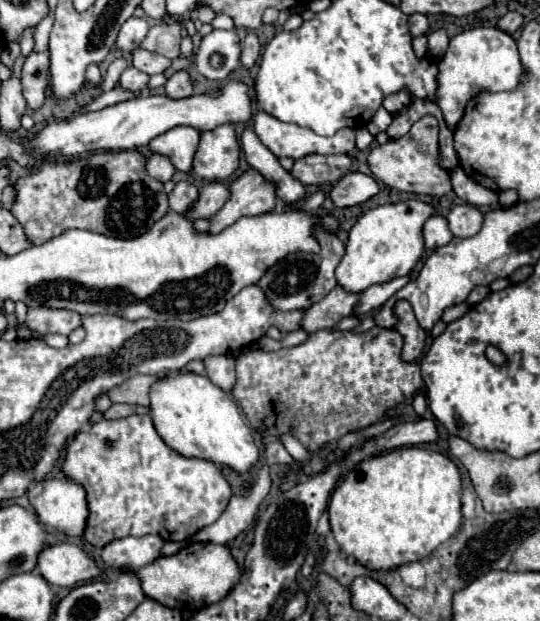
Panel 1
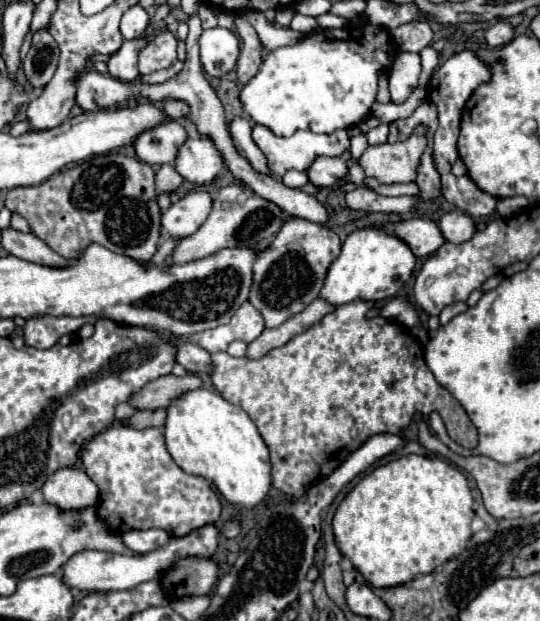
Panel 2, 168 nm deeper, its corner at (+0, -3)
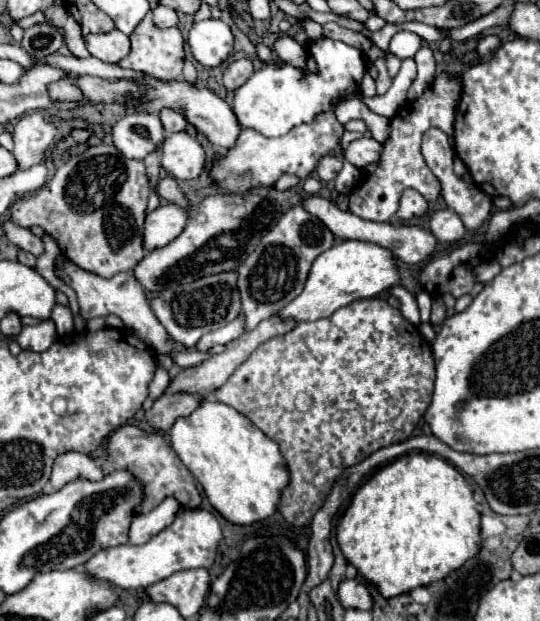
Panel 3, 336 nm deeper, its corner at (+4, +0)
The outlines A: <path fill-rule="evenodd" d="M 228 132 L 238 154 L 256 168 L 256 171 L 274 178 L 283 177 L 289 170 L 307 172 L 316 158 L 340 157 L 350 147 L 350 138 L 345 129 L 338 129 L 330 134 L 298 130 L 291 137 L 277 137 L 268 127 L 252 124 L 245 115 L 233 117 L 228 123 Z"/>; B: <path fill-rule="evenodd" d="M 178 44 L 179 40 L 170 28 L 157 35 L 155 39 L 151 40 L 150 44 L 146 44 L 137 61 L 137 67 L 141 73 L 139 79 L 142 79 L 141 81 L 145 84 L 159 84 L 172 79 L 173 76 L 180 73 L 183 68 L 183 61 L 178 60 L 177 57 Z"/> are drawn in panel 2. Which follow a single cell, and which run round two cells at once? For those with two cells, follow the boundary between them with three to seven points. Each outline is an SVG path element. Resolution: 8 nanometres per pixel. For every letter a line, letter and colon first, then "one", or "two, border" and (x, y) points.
A: two, border (252, 124), (251, 138), (263, 154), (269, 173)
B: two, border (177, 60), (166, 69), (158, 69), (141, 74)

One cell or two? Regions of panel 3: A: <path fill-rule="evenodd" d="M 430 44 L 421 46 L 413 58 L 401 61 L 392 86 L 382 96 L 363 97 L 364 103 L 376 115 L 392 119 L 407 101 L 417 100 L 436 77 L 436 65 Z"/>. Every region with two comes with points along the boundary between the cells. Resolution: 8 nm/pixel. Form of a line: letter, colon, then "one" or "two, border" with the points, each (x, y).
A: two, border (412, 59), (416, 64), (416, 74), (407, 90), (407, 100)

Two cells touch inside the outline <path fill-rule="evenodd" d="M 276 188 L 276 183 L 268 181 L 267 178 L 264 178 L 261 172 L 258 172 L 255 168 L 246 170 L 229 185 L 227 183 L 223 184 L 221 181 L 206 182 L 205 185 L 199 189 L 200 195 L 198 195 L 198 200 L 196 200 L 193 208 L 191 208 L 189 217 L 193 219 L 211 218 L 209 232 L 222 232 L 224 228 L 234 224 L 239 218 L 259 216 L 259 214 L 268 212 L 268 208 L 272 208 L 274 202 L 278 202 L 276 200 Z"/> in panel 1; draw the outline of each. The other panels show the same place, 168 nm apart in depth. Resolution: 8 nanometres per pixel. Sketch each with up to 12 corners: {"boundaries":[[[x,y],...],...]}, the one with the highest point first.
{"boundaries":[[[255,170],[229,184],[230,198],[211,216],[222,232],[268,212],[277,185]],[[206,182],[189,213],[193,219],[211,218],[231,195],[229,185]]]}

